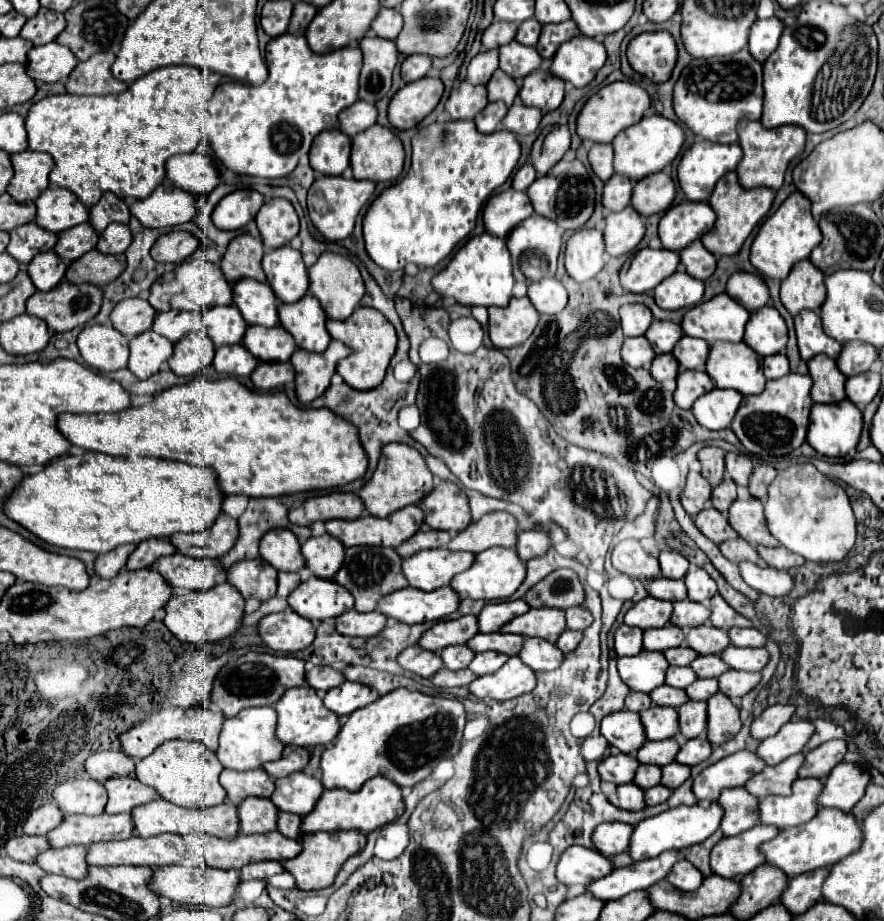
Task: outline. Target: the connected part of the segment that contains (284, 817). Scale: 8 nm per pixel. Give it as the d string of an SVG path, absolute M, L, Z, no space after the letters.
M279 811L279 817L277 817L277 831L283 833L285 837L297 839L297 837L299 837L299 819L301 819L301 815L291 815L291 813Z

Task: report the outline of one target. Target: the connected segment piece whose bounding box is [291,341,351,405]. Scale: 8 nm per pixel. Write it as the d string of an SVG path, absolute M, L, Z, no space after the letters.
M331 341L323 353L297 349L291 357L295 367L295 383L297 383L297 399L307 405L313 399L321 397L329 387L331 375L335 373L337 361L351 355L351 349L339 341Z

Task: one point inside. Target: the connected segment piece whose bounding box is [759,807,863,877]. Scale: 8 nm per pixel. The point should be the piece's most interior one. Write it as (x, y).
(831, 835)

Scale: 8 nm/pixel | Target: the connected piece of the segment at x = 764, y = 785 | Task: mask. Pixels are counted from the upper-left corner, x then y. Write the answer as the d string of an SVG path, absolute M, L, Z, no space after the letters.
M797 753L775 767L765 767L745 783L745 789L757 799L763 799L767 795L789 795L791 783L797 779L797 769L803 765L803 761L805 755Z

